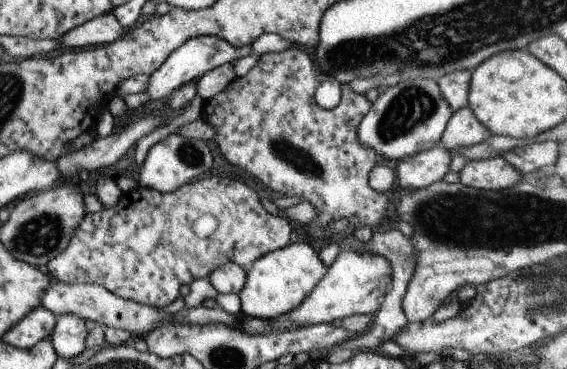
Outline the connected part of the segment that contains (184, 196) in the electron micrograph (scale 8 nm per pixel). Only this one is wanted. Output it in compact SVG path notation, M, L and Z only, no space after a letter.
M216 172L191 180L168 193L137 186L121 193L118 203L111 209L85 214L85 219L72 232L67 247L46 264L47 271L62 283L96 284L121 299L153 309L165 307L180 296L181 285L189 286L193 279L205 278L225 263L232 262L247 270L261 255L287 245L291 235L288 220L269 215L257 198L255 191L247 185L219 177Z

